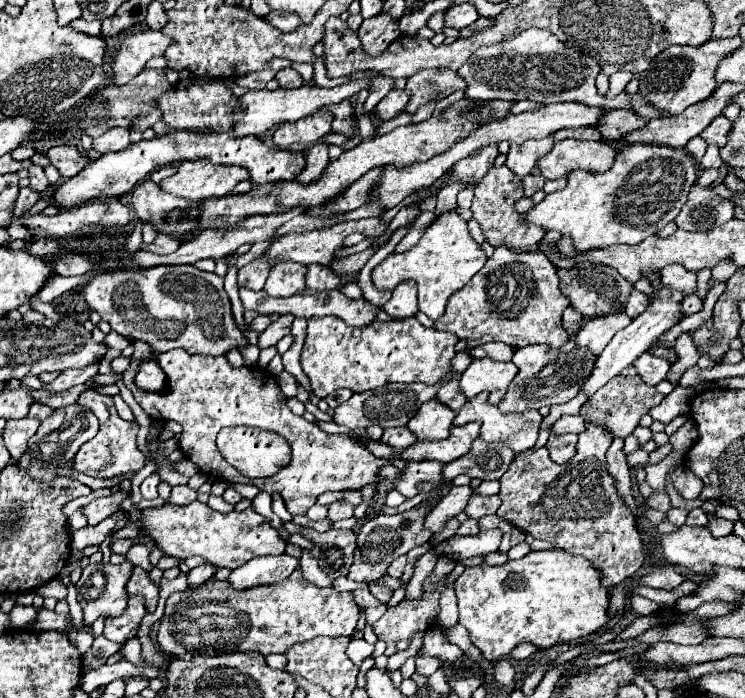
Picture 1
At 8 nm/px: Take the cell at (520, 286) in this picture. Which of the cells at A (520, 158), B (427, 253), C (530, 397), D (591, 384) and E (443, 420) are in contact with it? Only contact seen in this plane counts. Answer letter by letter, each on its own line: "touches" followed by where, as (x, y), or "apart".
A: apart
B: touches (460, 288)
C: touches (544, 343)
D: apart
E: apart

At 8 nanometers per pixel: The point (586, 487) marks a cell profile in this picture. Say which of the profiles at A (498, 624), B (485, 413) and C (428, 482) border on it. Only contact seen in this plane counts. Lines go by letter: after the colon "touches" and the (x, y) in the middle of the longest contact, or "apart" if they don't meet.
A: touches (590, 563)
B: touches (524, 451)
C: apart

